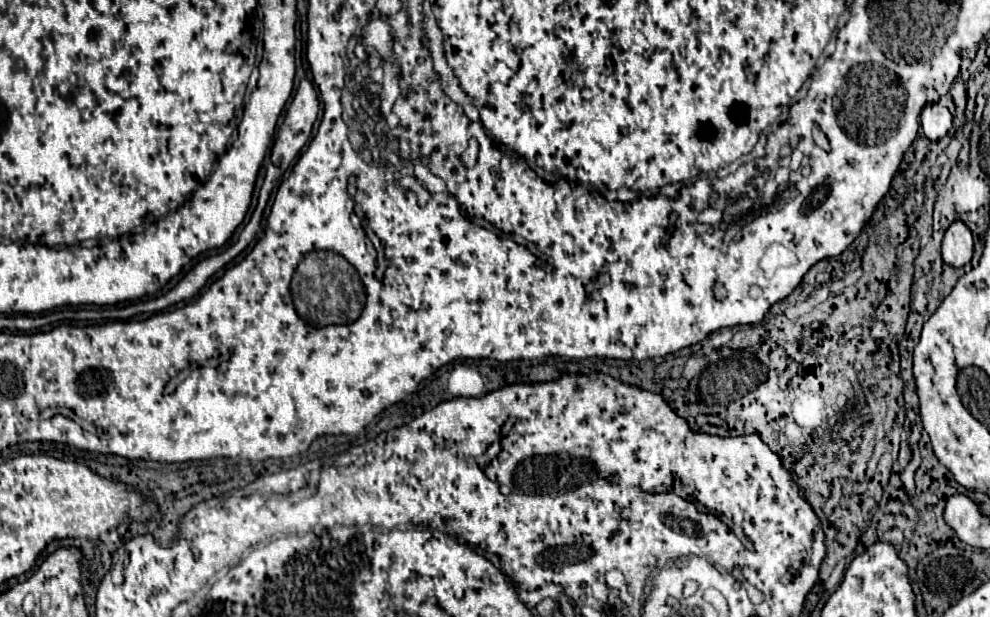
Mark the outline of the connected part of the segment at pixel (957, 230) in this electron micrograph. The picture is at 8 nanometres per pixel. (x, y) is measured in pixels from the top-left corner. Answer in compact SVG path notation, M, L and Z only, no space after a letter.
M954 222L942 240L942 260L948 266L962 268L974 256L974 236L964 222Z

